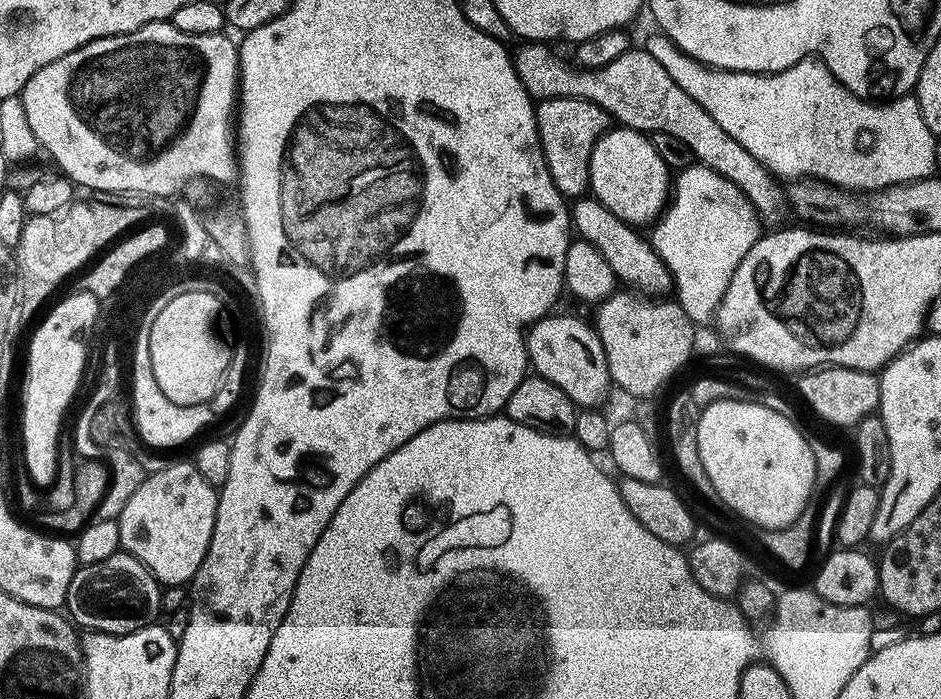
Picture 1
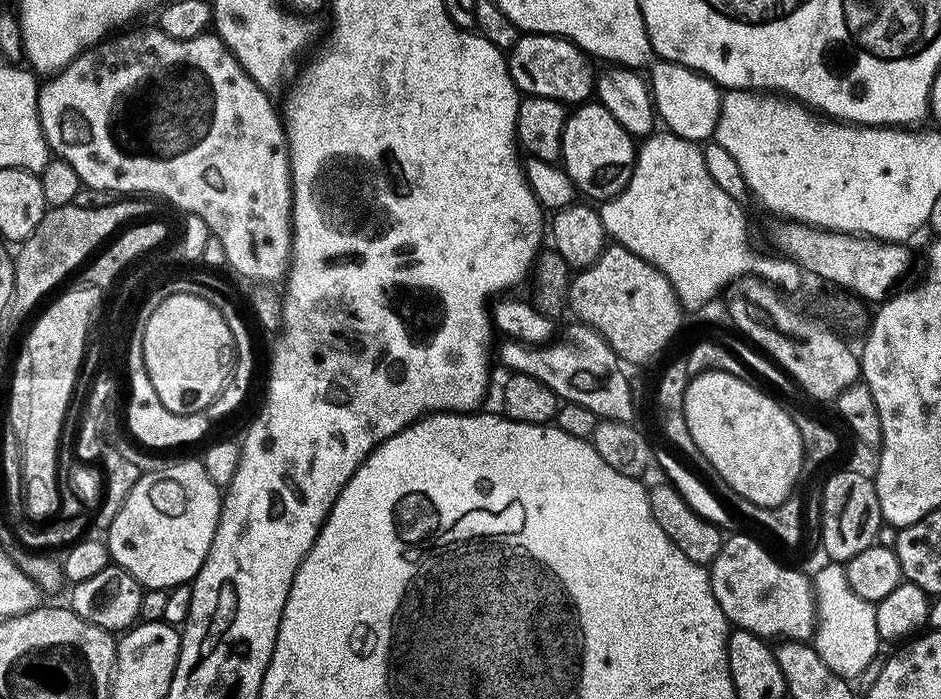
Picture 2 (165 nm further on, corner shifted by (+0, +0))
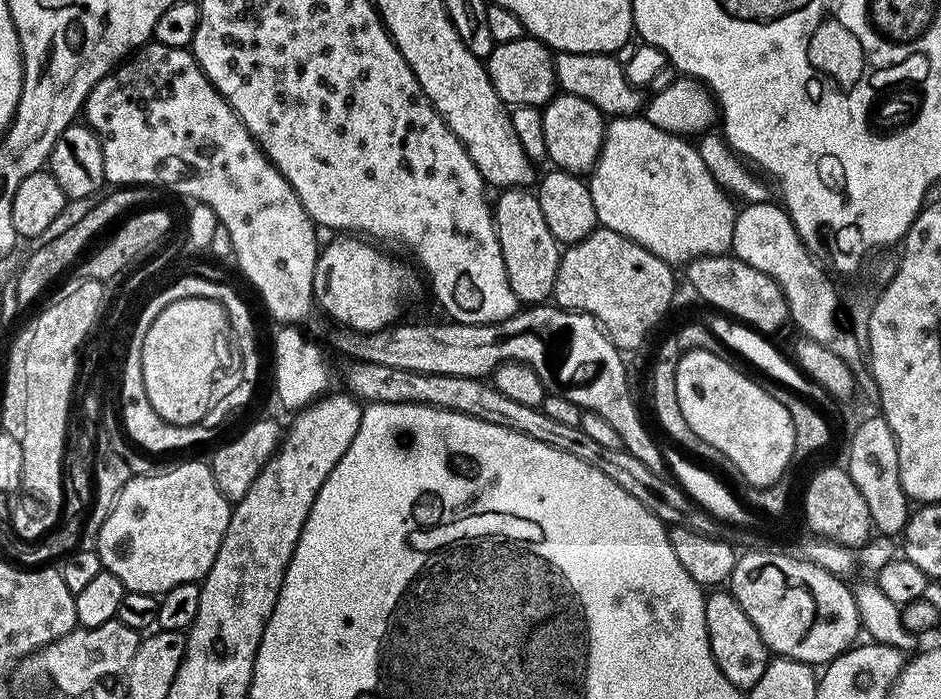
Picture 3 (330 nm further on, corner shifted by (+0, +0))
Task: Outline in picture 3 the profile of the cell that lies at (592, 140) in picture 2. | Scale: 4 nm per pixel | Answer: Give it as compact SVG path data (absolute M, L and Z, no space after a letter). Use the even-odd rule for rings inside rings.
M557 94L543 105L542 131L546 133L546 150L548 160L559 171L575 172L577 174L591 173L600 157L606 117L586 98Z

